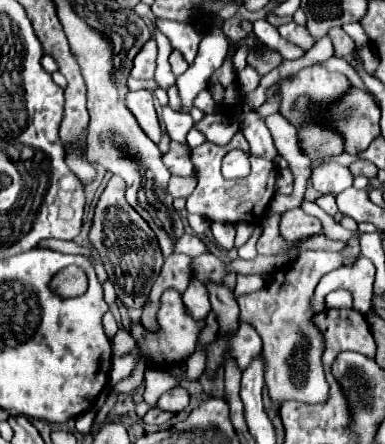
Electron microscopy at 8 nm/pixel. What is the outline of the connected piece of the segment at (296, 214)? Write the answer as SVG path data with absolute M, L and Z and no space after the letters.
M297 208L297 210L289 210L289 212L281 214L279 232L287 242L295 242L295 240L299 240L303 236L319 234L321 224L319 224L317 218L305 214L301 208Z

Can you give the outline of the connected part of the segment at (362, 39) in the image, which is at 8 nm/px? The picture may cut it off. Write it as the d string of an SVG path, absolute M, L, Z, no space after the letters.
M349 23L342 26L343 30L354 40L356 50L369 44L369 39L360 23Z

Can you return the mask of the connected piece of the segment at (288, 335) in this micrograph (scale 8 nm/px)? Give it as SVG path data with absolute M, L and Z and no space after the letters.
M303 252L293 266L283 274L283 280L271 282L267 288L241 296L239 302L239 320L251 326L271 324L271 334L267 334L267 388L271 400L279 406L283 400L299 402L325 402L329 396L329 384L323 374L321 354L323 354L323 336L311 324L309 298L319 282L319 278L341 266L343 254L339 252Z

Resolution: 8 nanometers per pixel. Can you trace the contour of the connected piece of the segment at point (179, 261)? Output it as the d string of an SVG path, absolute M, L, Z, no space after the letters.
M173 254L165 260L161 274L157 276L157 280L151 288L150 301L143 306L143 316L140 321L143 326L147 326L147 330L155 330L155 310L159 310L159 298L161 298L163 290L175 288L177 292L183 294L189 286L191 278L193 278L191 262L193 262L193 258L187 254Z

